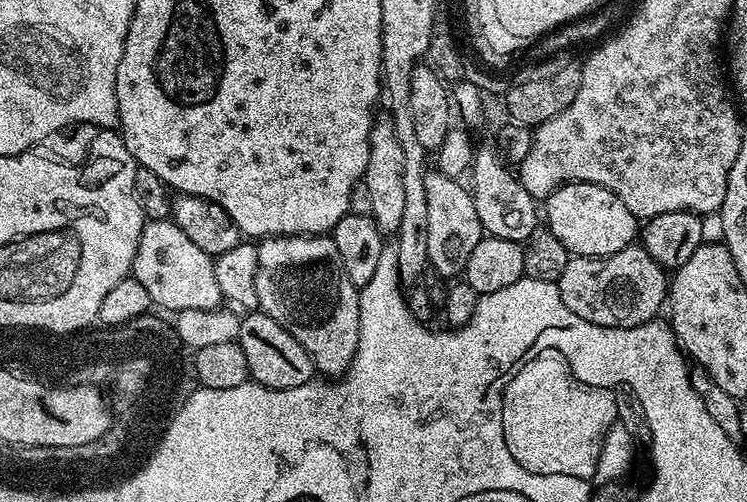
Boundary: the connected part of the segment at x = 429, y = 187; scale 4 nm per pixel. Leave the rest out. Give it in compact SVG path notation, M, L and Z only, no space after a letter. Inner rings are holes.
M435 170L424 173L426 182L426 210L428 211L428 262L431 271L440 276L456 278L463 273L466 262L474 246L486 235L484 227L480 224L478 210L472 201L471 191L463 188L460 180L450 178L446 174Z

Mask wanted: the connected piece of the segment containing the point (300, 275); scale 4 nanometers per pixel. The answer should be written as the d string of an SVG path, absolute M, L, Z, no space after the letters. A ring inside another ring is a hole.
M331 235L270 236L256 244L258 270L254 290L258 290L259 311L285 328L312 356L312 367L321 377L340 378L347 372L358 350L360 329L360 289L356 288L338 258L338 246Z

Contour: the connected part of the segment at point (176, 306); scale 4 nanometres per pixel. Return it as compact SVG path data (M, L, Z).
M171 219L149 220L138 238L138 250L130 273L135 280L142 282L148 291L153 305L165 308L169 314L182 310L210 309L221 307L222 297L218 290L218 280L214 278L213 257L206 255L180 227Z

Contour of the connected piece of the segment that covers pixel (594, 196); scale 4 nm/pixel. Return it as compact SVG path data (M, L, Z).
M564 184L550 194L542 208L546 226L572 256L618 254L638 236L638 217L626 210L622 198L597 184Z

